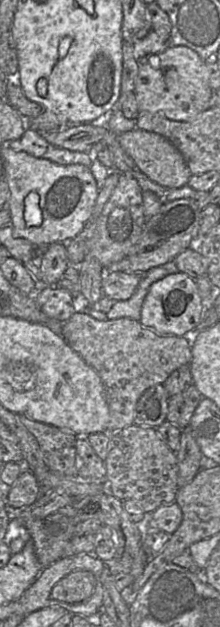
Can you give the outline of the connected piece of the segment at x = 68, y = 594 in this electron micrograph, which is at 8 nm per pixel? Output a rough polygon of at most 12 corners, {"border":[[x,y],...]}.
{"border":[[73,571],[52,588],[69,604],[89,598],[96,587],[90,571]]}

